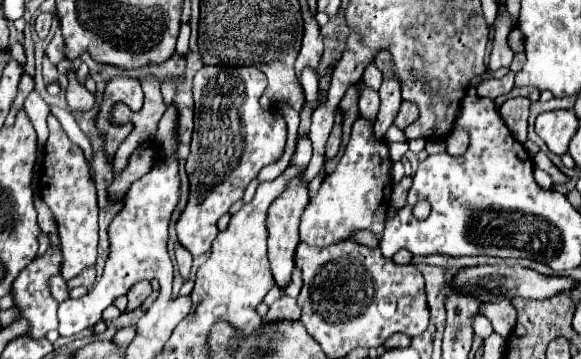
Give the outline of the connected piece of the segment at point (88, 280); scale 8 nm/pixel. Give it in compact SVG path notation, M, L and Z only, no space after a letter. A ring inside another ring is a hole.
M87 267L81 275L77 275L77 277L73 277L71 281L67 281L67 285L69 285L69 289L73 289L73 287L77 287L77 285L85 285L85 287L91 287L95 283L95 267Z

